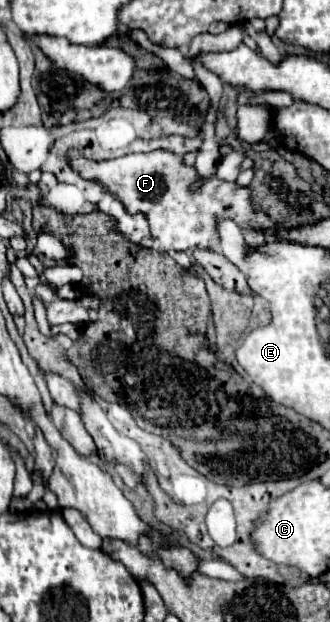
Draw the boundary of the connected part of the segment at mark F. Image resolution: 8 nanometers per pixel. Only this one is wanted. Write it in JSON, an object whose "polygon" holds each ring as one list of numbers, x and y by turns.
{"polygon":[[78,150,70,152,72,168,86,180,98,180,102,186,116,194,128,212,144,212,150,220,154,246,166,252,172,250,192,250,196,246,212,248,218,242,216,218,232,218,238,226,268,228,272,222,266,214,260,214,250,204,250,190,238,188,234,182,222,182,216,176,202,184,196,192,190,190,190,184,198,180,194,168,186,168,182,158,156,150,150,154,128,154,116,160,88,160]]}

